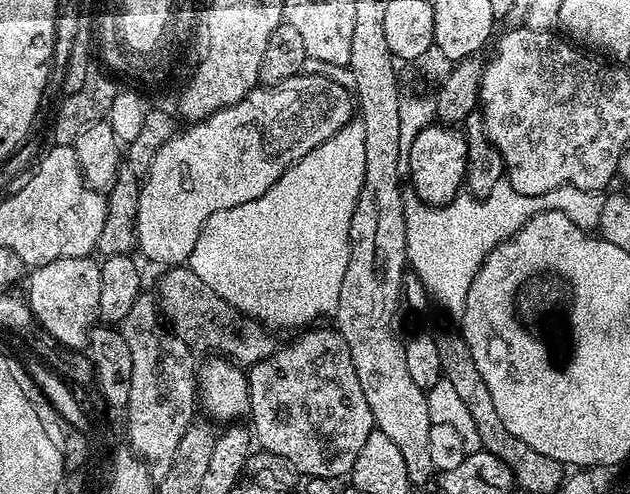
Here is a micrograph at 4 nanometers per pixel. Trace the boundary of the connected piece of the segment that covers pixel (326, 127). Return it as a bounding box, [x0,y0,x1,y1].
[135,71,354,267]

